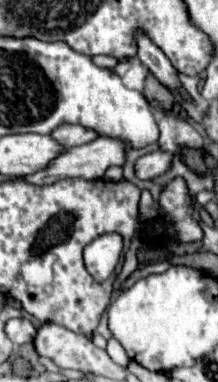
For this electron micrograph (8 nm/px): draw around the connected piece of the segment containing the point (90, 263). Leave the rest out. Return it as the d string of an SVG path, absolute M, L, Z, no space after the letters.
M116 234L98 236L84 248L84 266L96 282L104 282L116 268L122 252L122 238Z

